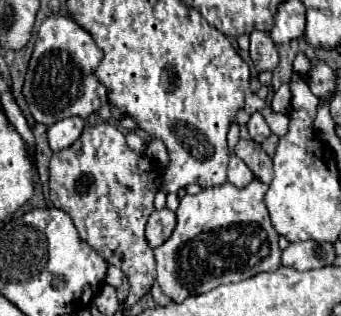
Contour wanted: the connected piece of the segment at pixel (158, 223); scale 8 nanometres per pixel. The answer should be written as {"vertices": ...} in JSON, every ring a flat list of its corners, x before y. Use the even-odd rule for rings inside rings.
{"vertices":[[165,207,161,211,153,211,149,217,149,223,147,223,147,229,145,229,145,237,147,237,149,245,151,247,163,245,171,237,175,225,177,225,177,217,171,209]]}

